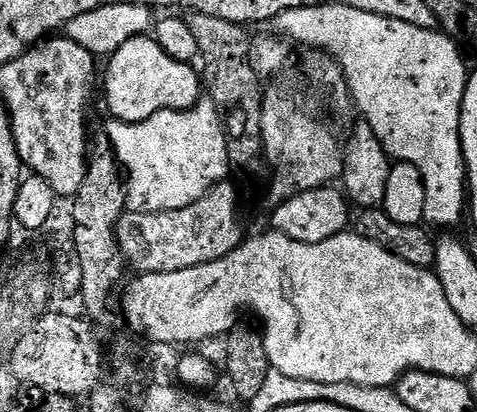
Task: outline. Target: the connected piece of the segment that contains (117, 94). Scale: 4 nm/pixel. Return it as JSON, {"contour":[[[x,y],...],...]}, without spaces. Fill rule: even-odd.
{"contour":[[[152,36],[127,39],[119,51],[108,58],[105,69],[105,101],[109,104],[109,117],[139,123],[151,119],[164,109],[192,109],[203,97],[203,81],[192,64],[176,61],[159,47]]]}

